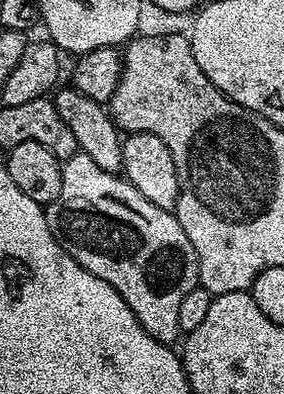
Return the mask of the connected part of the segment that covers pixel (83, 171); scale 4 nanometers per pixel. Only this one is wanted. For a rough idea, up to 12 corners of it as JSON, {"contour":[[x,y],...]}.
{"contour":[[77,151],[44,211],[152,338],[198,255],[171,209]]}

